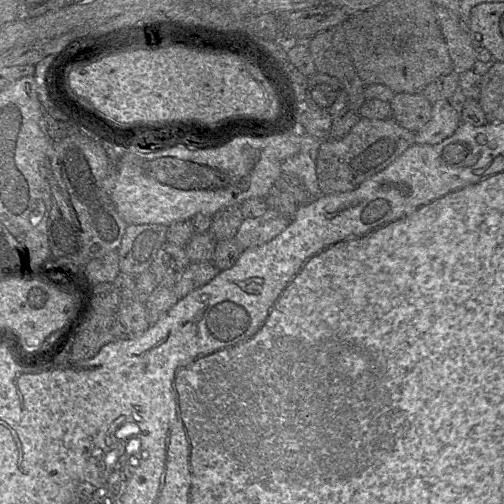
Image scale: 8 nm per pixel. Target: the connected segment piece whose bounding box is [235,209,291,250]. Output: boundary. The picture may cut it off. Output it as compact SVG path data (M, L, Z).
M267 209L260 217L243 219L235 241L242 250L263 245L282 233L290 220L276 210Z

